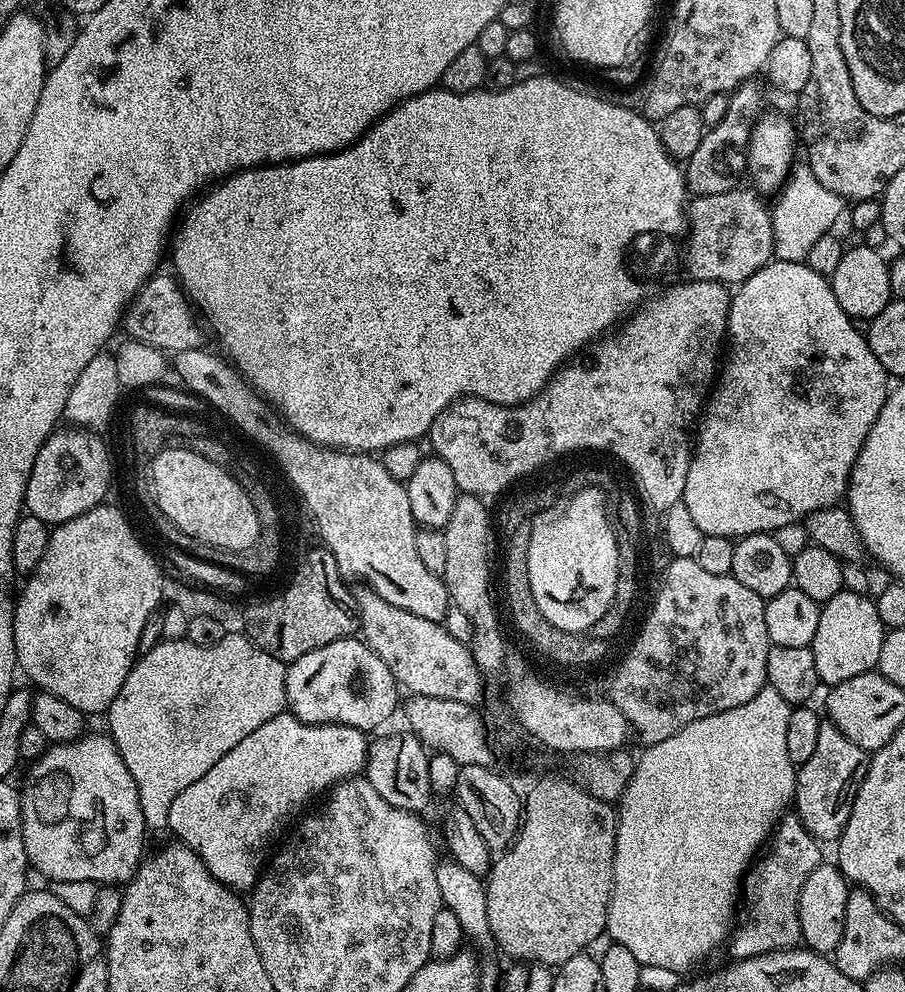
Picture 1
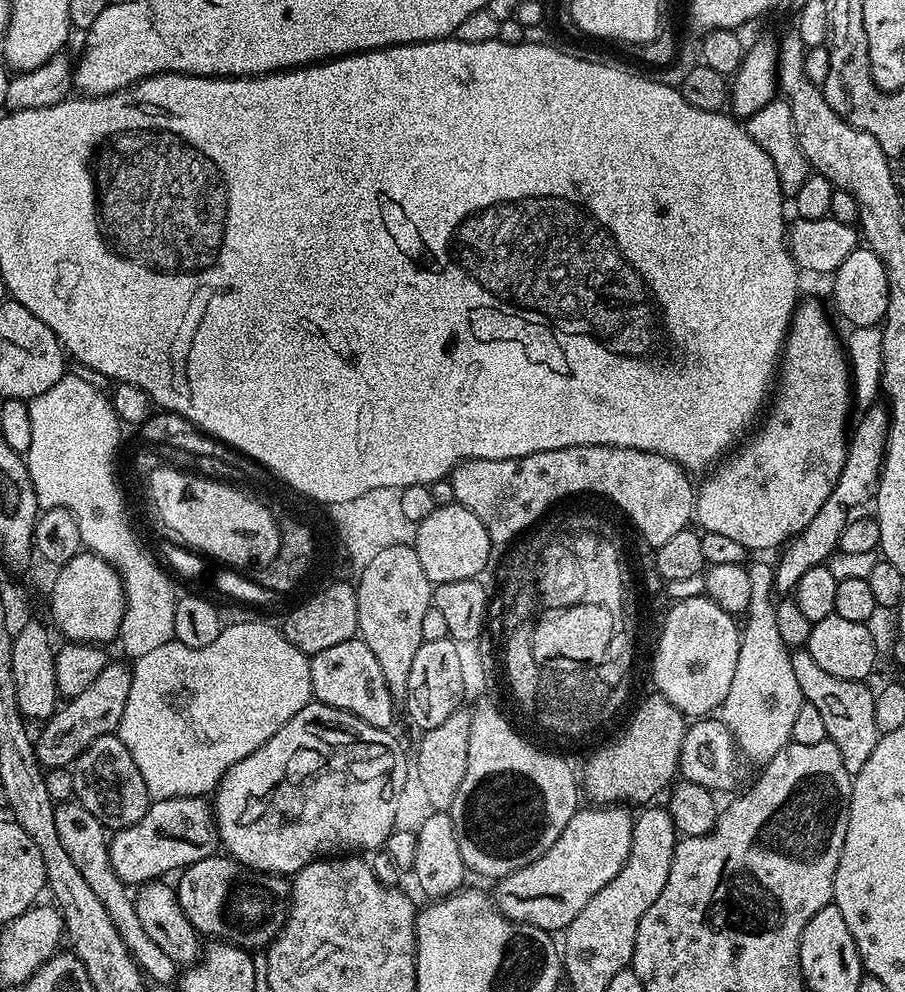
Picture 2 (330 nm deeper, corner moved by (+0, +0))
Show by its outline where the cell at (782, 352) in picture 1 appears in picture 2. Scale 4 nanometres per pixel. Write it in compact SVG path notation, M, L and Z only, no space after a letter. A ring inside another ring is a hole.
M801 299L792 313L788 336L784 339L784 351L778 365L778 383L770 400L770 408L771 404L772 413L759 421L755 429L756 437L749 444L741 443L723 461L724 468L717 467L708 474L713 476L705 475L704 485L701 488L699 485L696 492L695 523L700 523L699 527L704 532L734 538L734 542L742 542L742 546L749 550L779 549L806 526L810 526L810 518L814 518L814 514L822 510L822 502L830 498L846 462L848 441L844 423L848 420L848 404L850 406L849 362L841 337L840 340L836 337L823 306L816 300Z

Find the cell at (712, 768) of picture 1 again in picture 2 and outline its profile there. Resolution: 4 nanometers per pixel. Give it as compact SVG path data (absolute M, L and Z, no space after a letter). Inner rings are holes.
M753 587L746 613L748 625L745 623L740 633L734 682L730 682L730 694L726 694L722 705L722 719L732 731L736 747L747 759L749 756L752 760L760 760L759 762L774 758L778 750L790 743L794 717L801 704L805 703L798 678L794 678L789 649L784 647L782 638L778 635L776 604L768 597L769 589L765 588Z

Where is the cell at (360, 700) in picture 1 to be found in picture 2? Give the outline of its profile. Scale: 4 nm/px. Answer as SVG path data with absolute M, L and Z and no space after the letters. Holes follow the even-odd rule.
M353 638L338 642L338 646L330 646L330 650L317 652L309 659L308 665L312 695L319 703L346 710L375 728L393 727L392 719L396 716L397 705L386 686L386 678L382 678L378 658L374 658L370 646L366 646L363 640Z

